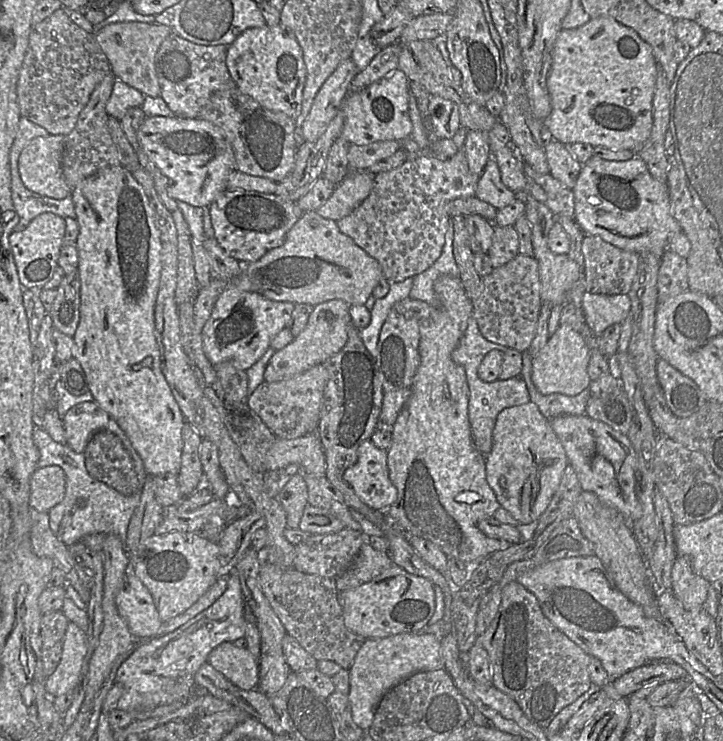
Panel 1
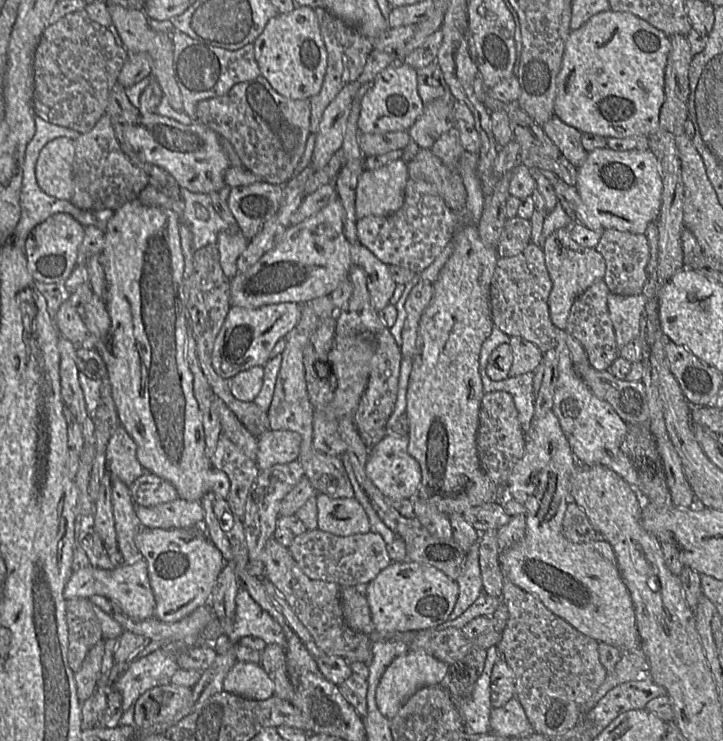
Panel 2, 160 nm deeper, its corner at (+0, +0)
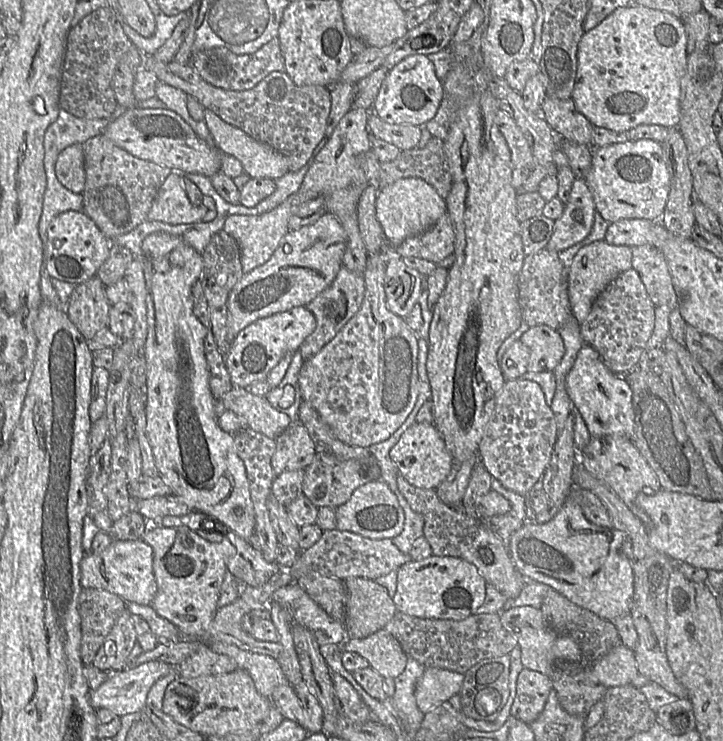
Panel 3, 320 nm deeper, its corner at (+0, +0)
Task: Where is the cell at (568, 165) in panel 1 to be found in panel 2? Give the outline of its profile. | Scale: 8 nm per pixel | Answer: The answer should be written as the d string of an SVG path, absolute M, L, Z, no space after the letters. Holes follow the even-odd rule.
M555 115L543 125L543 129L565 158L579 169L588 153L581 143L583 133Z

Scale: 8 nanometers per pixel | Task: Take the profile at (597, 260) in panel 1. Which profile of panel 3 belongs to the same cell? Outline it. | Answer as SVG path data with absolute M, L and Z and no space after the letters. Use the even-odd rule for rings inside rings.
M649 245L632 246L632 266L636 270L646 288L646 291L656 307L665 307L669 314L678 307L678 297L675 292L667 261L663 253Z

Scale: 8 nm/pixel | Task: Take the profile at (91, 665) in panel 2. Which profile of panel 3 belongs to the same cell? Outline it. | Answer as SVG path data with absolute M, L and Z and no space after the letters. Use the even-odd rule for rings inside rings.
M125 608L115 621L91 664L104 672L120 671L125 666L137 637L138 633L132 614Z

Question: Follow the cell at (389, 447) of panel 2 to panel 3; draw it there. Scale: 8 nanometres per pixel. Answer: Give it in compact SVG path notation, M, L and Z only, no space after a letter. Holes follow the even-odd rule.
M433 423L414 424L408 428L391 449L390 455L398 473L417 488L436 489L455 467L454 459Z

